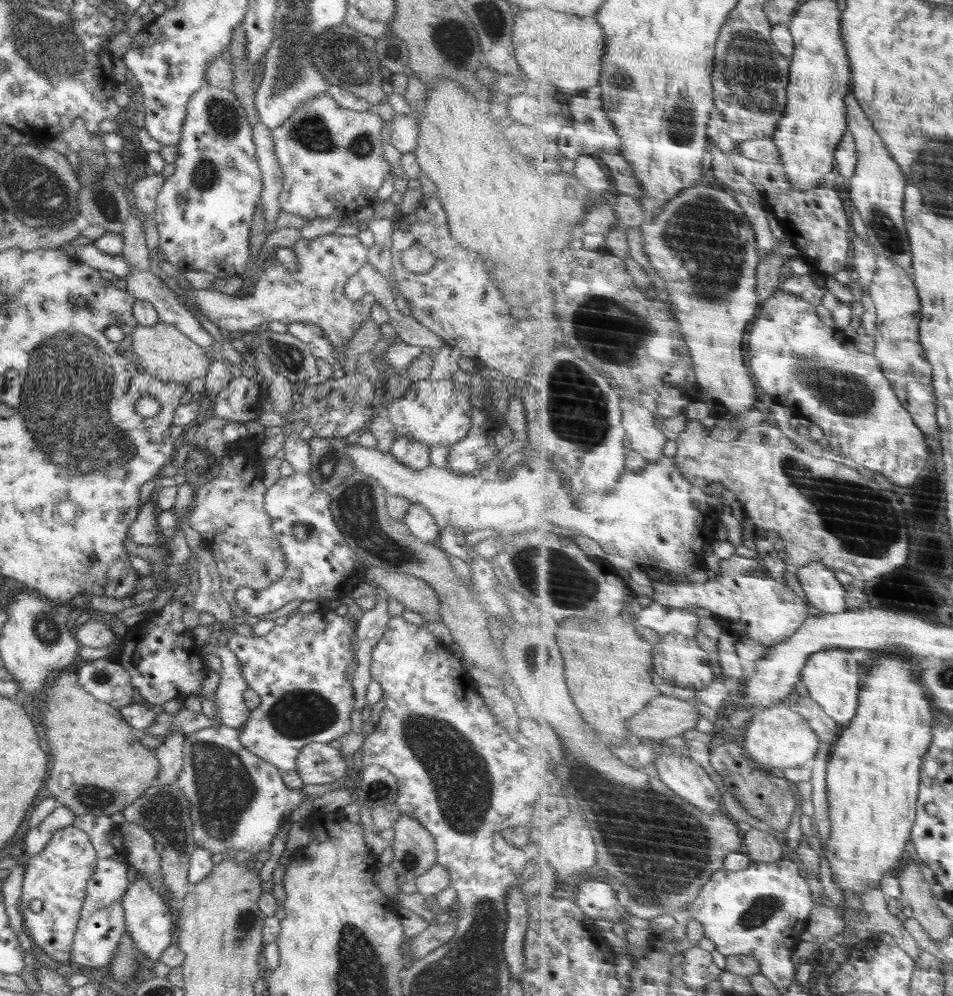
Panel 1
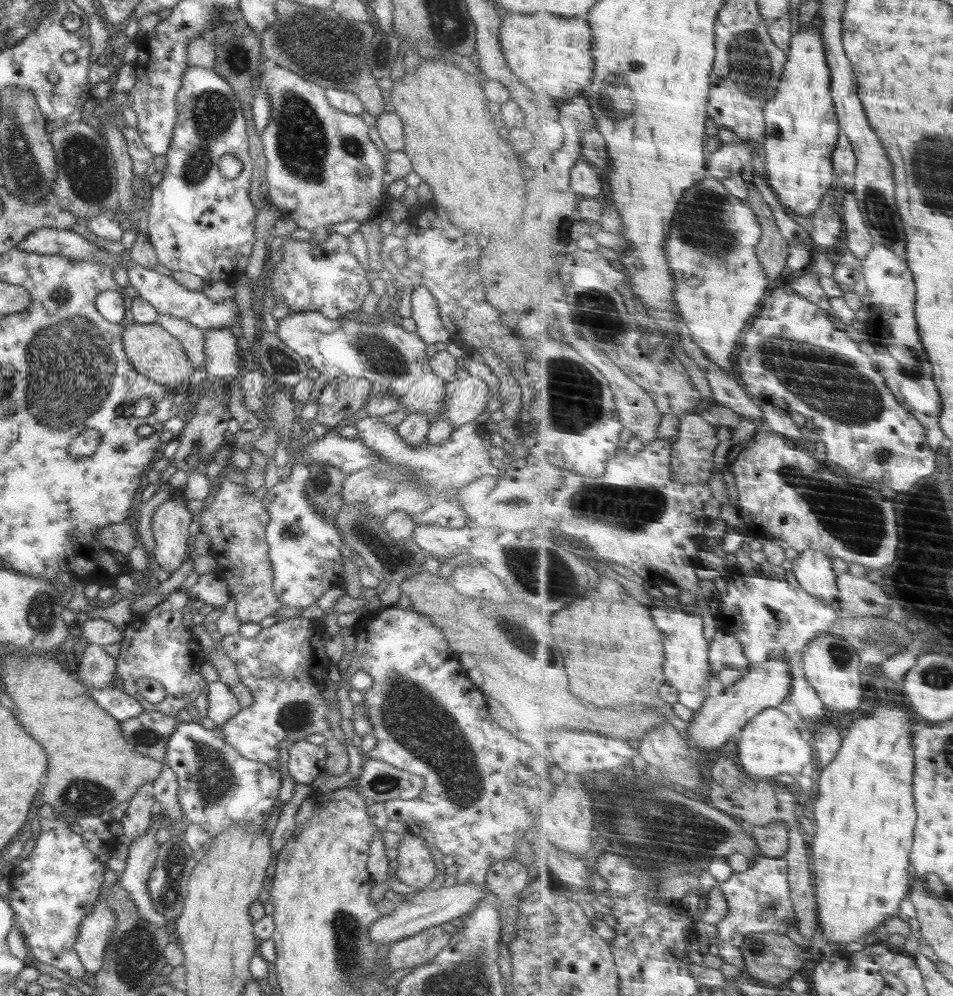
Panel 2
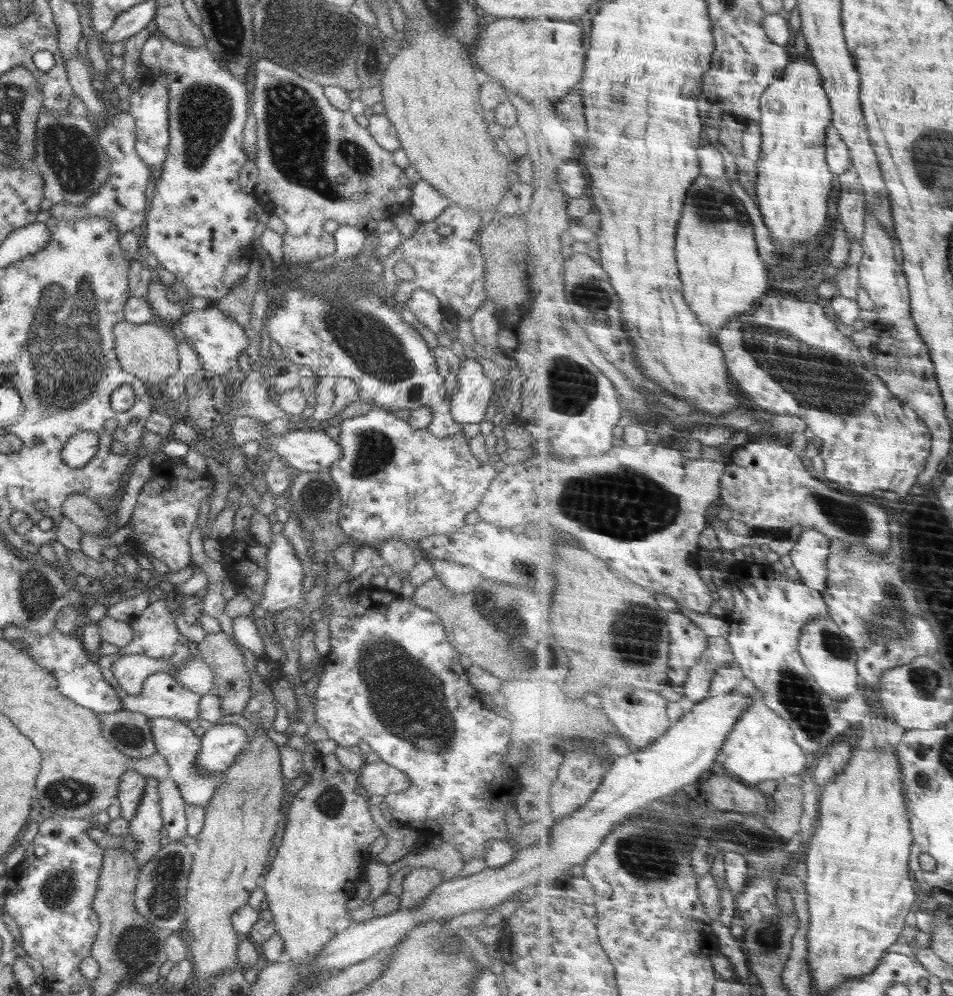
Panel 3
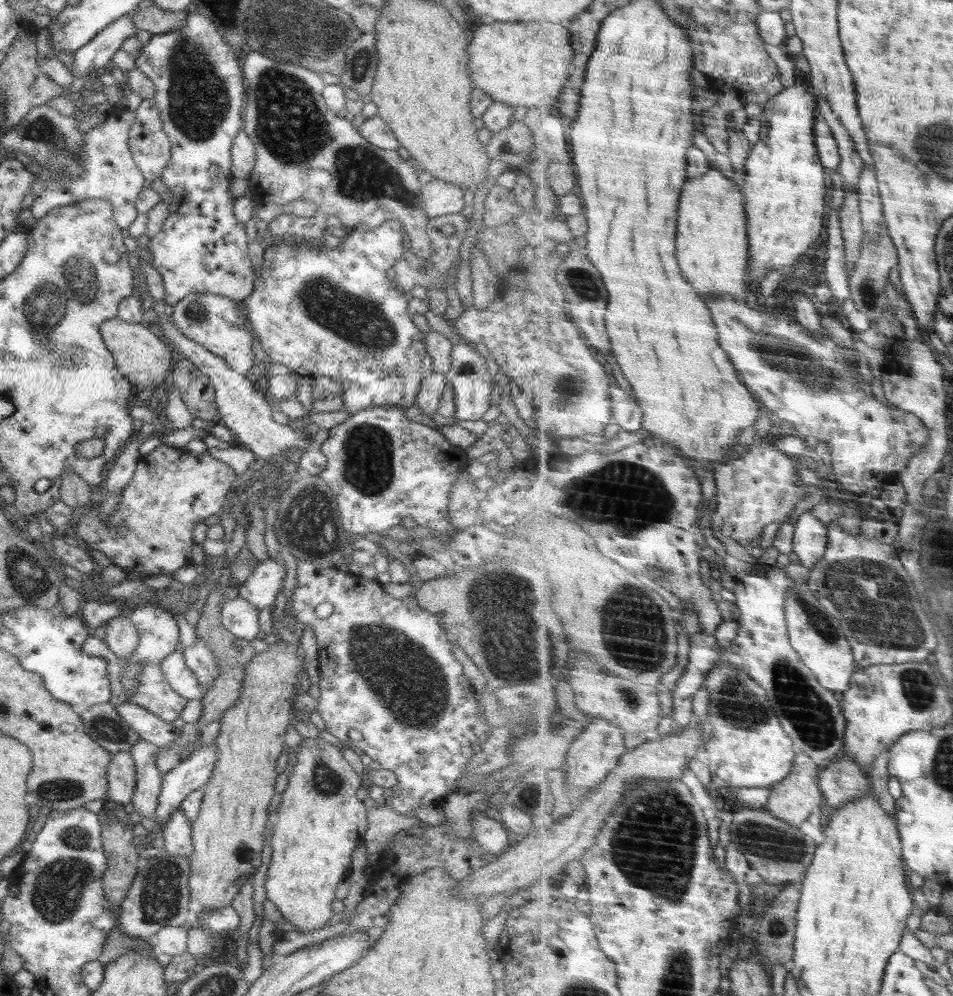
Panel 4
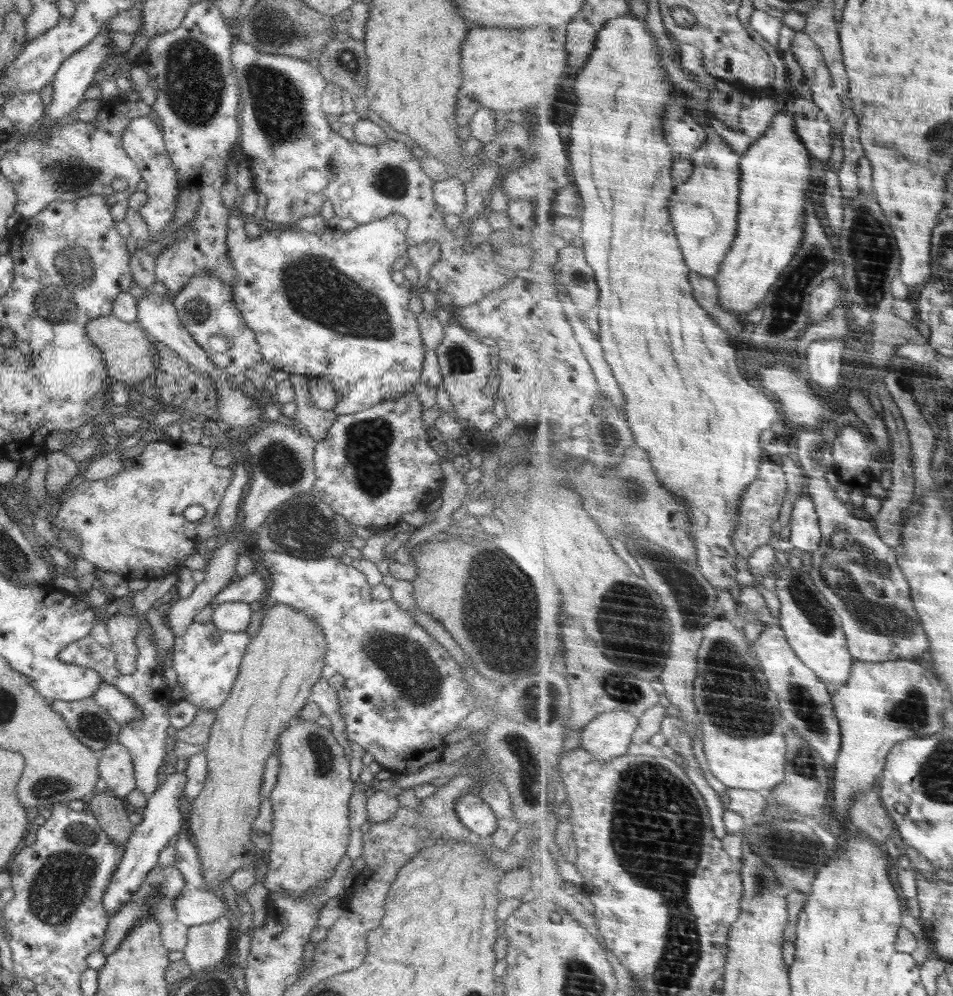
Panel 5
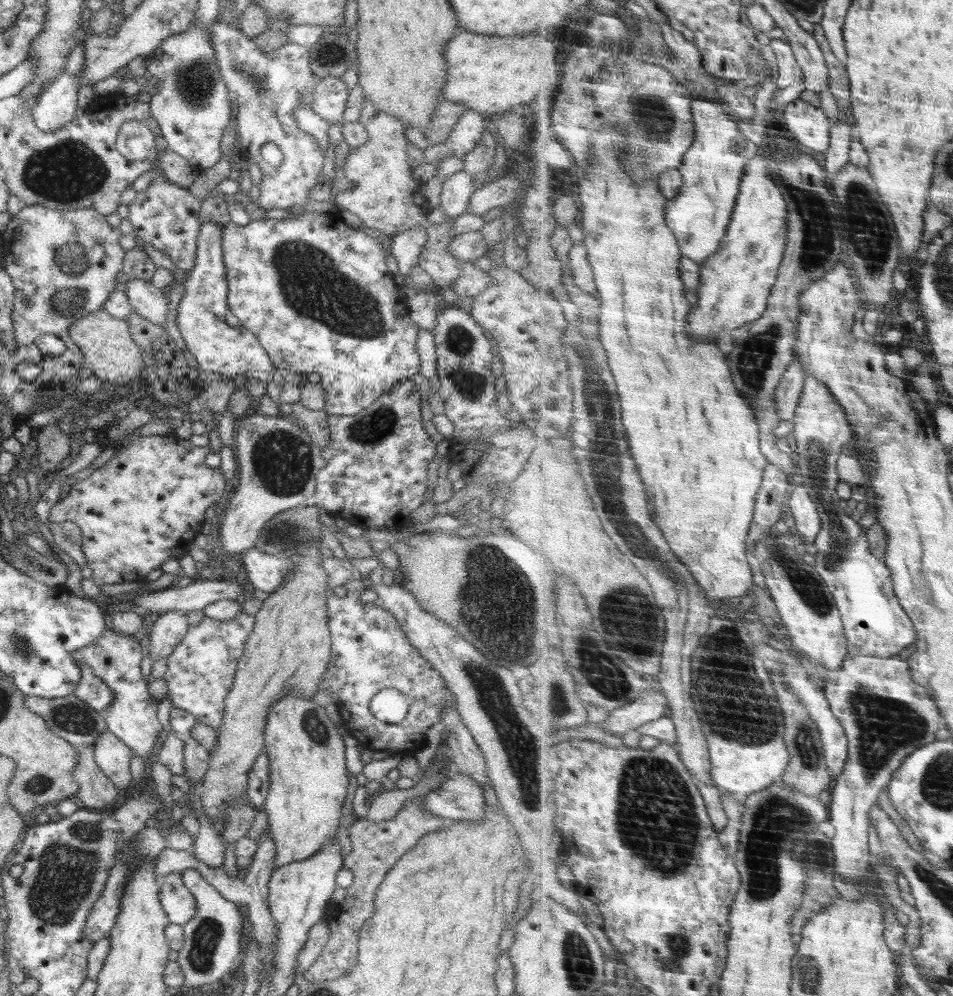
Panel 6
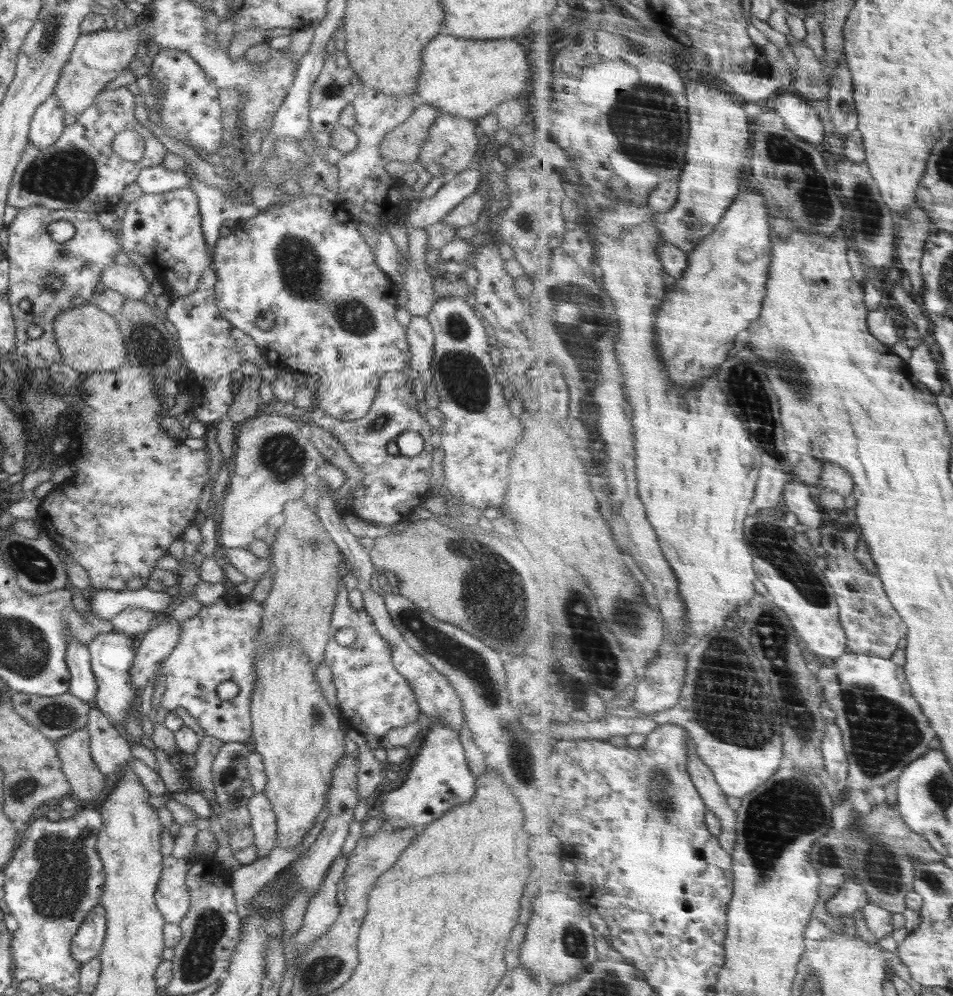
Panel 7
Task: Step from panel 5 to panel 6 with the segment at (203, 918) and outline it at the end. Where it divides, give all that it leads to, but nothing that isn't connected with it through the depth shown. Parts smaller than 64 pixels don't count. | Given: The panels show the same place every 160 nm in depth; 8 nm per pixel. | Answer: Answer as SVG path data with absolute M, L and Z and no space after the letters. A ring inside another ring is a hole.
M181 873L160 878L159 901L170 923L184 926L197 911L193 894L183 885Z

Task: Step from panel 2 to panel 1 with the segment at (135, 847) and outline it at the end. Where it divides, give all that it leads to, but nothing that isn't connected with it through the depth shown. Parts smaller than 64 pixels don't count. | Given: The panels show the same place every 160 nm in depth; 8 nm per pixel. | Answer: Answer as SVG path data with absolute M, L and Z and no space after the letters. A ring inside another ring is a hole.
M140 875L128 885L127 891L122 895L122 906L125 912L125 928L128 929L135 947L145 956L145 963L153 971L152 963L158 960L167 946L175 943L175 915L168 908L163 898L152 885Z

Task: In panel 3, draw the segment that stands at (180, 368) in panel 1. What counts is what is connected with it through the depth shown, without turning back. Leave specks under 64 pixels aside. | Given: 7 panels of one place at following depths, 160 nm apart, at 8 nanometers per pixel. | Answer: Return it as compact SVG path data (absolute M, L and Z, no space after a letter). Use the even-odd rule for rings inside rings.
M126 319L113 326L115 350L124 371L137 376L149 390L166 387L166 379L176 374L179 368L178 338L168 326L158 322L134 324Z

